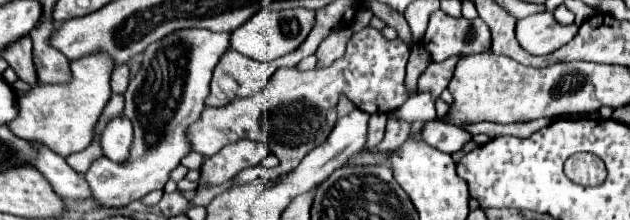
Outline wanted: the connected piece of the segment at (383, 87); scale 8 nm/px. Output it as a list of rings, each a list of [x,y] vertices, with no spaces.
[[[366,26],[350,38],[346,54],[330,68],[308,72],[282,68],[262,92],[238,98],[222,108],[206,106],[202,118],[188,128],[192,150],[210,158],[226,144],[244,138],[258,140],[278,156],[280,166],[276,166],[276,174],[286,174],[300,164],[308,150],[326,140],[328,128],[336,122],[336,102],[340,92],[344,92],[356,108],[368,114],[386,114],[400,108],[406,102],[404,72],[408,56],[410,50],[402,40],[386,40],[378,30]]]

